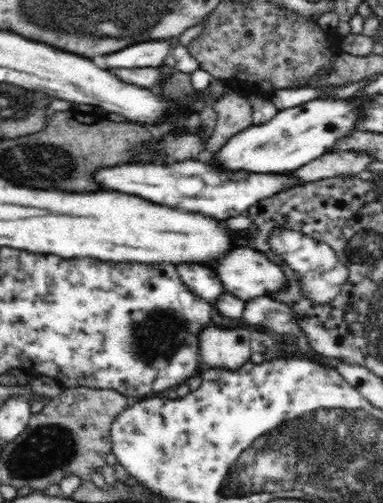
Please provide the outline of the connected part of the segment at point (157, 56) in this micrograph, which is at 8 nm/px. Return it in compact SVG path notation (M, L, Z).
M171 39L139 42L110 54L99 55L96 61L105 70L158 67L163 65L168 54L172 55L174 48L170 43Z

